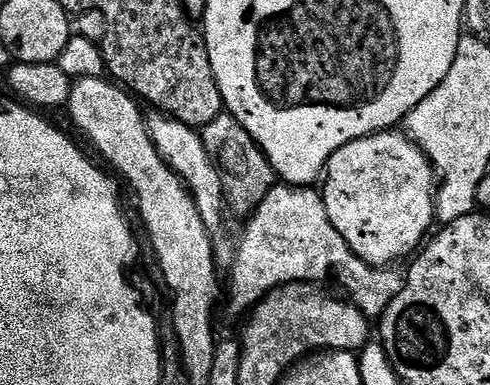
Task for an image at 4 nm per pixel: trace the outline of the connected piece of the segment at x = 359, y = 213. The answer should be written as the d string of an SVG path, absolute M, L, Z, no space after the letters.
M396 128L383 130L381 134L367 134L365 138L338 148L338 152L330 156L322 178L322 193L330 224L338 228L342 240L350 244L358 257L377 268L391 267L399 258L411 259L421 249L422 243L433 229L432 222L437 221L437 189L438 175L433 170L430 159L407 133Z

